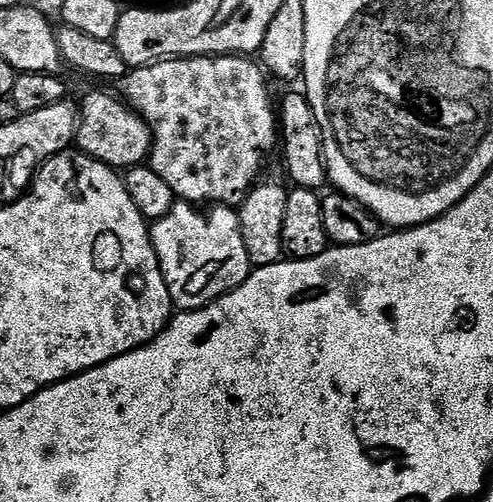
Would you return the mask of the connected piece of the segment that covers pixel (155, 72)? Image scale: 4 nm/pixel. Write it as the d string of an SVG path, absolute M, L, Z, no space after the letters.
M182 56L178 60L157 60L154 64L147 64L141 68L134 68L124 73L119 81L119 95L125 104L132 108L144 119L151 129L152 144L150 151L150 167L154 174L159 174L174 190L177 201L195 204L197 206L236 206L244 199L249 188L257 183L256 175L264 164L264 155L271 144L278 140L278 118L274 113L274 100L268 97L268 86L265 73L259 63L240 56Z

